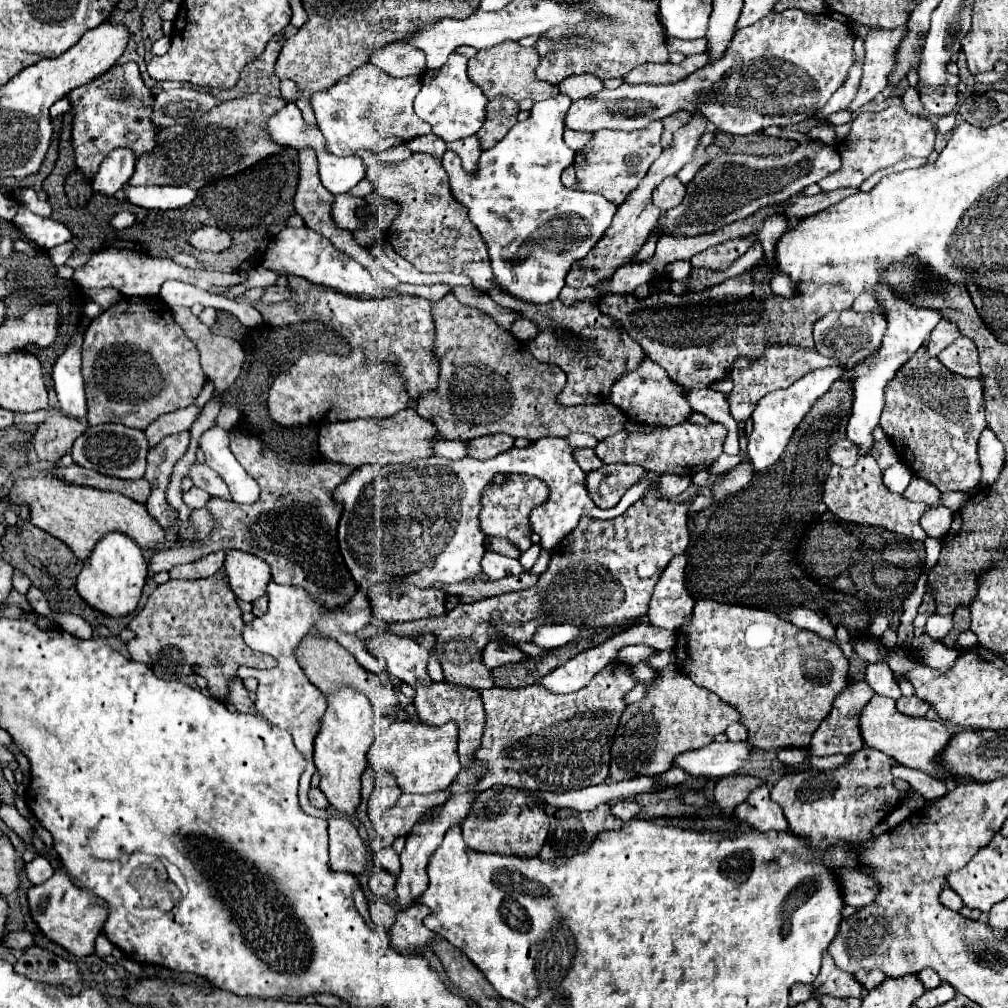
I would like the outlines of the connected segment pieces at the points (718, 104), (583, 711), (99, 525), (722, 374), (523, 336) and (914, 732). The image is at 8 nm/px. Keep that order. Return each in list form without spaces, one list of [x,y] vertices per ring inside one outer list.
[[[784,10],[780,14],[768,14],[752,26],[740,28],[738,34],[732,38],[730,46],[722,54],[724,58],[716,60],[714,64],[706,64],[698,68],[690,76],[682,78],[674,84],[622,84],[616,90],[604,88],[594,98],[586,98],[574,102],[566,114],[566,128],[596,132],[602,128],[612,130],[640,130],[654,120],[662,120],[678,110],[686,112],[700,112],[704,114],[718,130],[730,134],[752,134],[760,132],[768,126],[788,126],[798,124],[800,120],[812,118],[830,96],[838,90],[844,82],[848,68],[852,66],[852,44],[854,44],[854,30],[850,24],[834,20],[826,14],[810,14],[802,10]]]
[[[612,662],[600,670],[588,686],[572,694],[548,694],[542,686],[482,690],[486,728],[482,744],[476,754],[472,754],[470,764],[478,762],[484,770],[474,790],[482,792],[490,786],[504,784],[562,794],[602,784],[608,778],[614,732],[626,708],[624,696],[636,684],[638,678],[628,664]]]
[[[54,468],[40,470],[34,476],[16,478],[6,498],[16,506],[28,506],[30,522],[50,532],[58,540],[62,540],[82,560],[88,558],[88,554],[92,552],[92,546],[108,530],[120,530],[128,534],[144,550],[158,548],[164,540],[164,530],[156,526],[156,520],[146,512],[142,504],[130,498],[124,498],[122,494],[116,494],[116,492],[64,482],[54,474]]]
[[[744,272],[684,298],[668,292],[654,292],[646,300],[636,300],[632,294],[606,294],[600,298],[600,310],[624,322],[624,328],[640,342],[648,358],[660,364],[672,380],[688,390],[700,390],[724,380],[738,358],[758,360],[774,344],[814,348],[814,322],[832,310],[850,310],[852,302],[854,298],[844,294],[840,286],[816,284],[796,286],[792,298],[782,298],[770,286],[748,286],[748,272]]]
[[[520,318],[514,328],[512,328],[512,334],[518,338],[518,340],[530,340],[530,338],[536,338],[540,334],[540,328],[536,322],[528,322],[528,318]]]
[[[876,694],[876,698],[872,698],[872,704],[868,704],[864,714],[862,714],[860,730],[862,730],[864,746],[872,746],[872,748],[884,752],[886,756],[894,758],[902,766],[912,766],[916,770],[924,770],[932,778],[938,778],[938,780],[944,780],[944,782],[954,782],[954,784],[970,782],[968,778],[964,778],[960,774],[952,774],[950,770],[938,766],[938,758],[942,756],[944,748],[952,740],[952,732],[938,720],[908,718],[908,716],[900,714],[896,710],[892,698]]]

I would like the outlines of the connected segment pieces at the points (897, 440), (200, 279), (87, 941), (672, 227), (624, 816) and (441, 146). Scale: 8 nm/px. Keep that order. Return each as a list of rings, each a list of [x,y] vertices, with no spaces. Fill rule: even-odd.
[[[924,344],[888,382],[886,386],[886,402],[880,416],[880,428],[890,438],[894,448],[898,450],[900,462],[910,468],[912,474],[926,478],[934,484],[942,494],[944,492],[964,492],[976,494],[980,490],[980,462],[978,462],[978,438],[986,428],[984,418],[984,382],[982,378],[962,378],[952,374],[936,356],[928,354],[928,346]]]
[[[108,248],[102,252],[96,252],[84,266],[74,270],[72,280],[82,288],[82,290],[92,290],[92,288],[116,288],[124,296],[156,296],[164,280],[182,280],[186,284],[198,286],[198,288],[210,288],[210,286],[236,286],[240,280],[246,280],[246,274],[222,274],[222,272],[192,272],[188,268],[178,266],[172,260],[160,260],[160,258],[150,258],[146,254],[140,254],[136,250],[116,250]]]
[[[62,866],[44,884],[32,886],[28,890],[28,900],[34,922],[50,940],[58,942],[77,957],[97,955],[95,940],[102,934],[102,926],[108,920],[110,910],[100,898],[96,898],[96,894],[92,894],[92,890],[80,888]]]
[[[804,144],[786,154],[732,154],[732,158],[720,158],[720,162],[712,162],[712,166],[706,166],[700,170],[700,174],[696,174],[694,182],[686,186],[684,202],[674,210],[668,210],[652,232],[676,238],[716,232],[736,220],[746,218],[748,214],[754,214],[760,206],[784,202],[800,194],[806,186],[834,174],[840,166],[842,160],[838,152],[832,154],[832,150],[812,150],[812,146]]]
[[[620,800],[620,802],[616,802],[616,804],[612,804],[612,814],[614,814],[614,818],[618,818],[618,820],[622,820],[622,822],[628,822],[630,818],[634,818],[638,812],[640,812],[640,804],[636,804],[636,802],[630,802],[630,800]]]
[[[426,134],[426,136],[416,136],[412,138],[412,142],[406,144],[412,152],[428,152],[434,158],[442,158],[442,154],[446,152],[446,142],[442,138],[438,138],[436,134]]]

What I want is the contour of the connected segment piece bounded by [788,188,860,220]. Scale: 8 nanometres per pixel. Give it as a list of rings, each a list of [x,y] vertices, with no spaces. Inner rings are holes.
[[[838,188],[834,192],[822,192],[818,196],[802,196],[800,194],[800,198],[796,198],[796,202],[792,202],[792,206],[788,206],[788,218],[802,220],[810,214],[816,214],[816,212],[828,208],[830,204],[836,204],[836,202],[856,194],[856,192],[860,192],[860,190],[858,188]]]

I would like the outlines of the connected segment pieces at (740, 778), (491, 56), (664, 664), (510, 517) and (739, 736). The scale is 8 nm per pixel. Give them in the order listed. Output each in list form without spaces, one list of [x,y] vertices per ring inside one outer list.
[[[732,774],[732,776],[724,776],[716,782],[714,788],[714,802],[722,808],[722,810],[732,810],[736,808],[740,802],[744,802],[744,798],[748,798],[748,794],[752,792],[752,788],[762,786],[764,780],[754,778],[754,776],[744,776],[744,774]]]
[[[506,40],[506,42],[492,46],[492,48],[480,50],[474,58],[470,58],[468,78],[476,86],[480,86],[480,90],[484,92],[484,96],[488,100],[502,96],[502,98],[510,98],[514,102],[522,102],[526,98],[530,98],[532,102],[540,102],[540,100],[554,98],[558,94],[558,86],[548,84],[548,82],[540,82],[536,78],[534,72],[536,72],[538,62],[540,62],[540,54],[536,48],[524,48],[514,40]]]
[[[656,650],[652,656],[646,658],[646,664],[650,664],[654,670],[664,670],[670,666],[676,666],[676,656],[670,650]]]
[[[520,474],[508,476],[508,482],[504,486],[490,484],[490,488],[484,490],[484,510],[480,512],[480,522],[482,522],[484,534],[508,538],[520,552],[526,552],[532,546],[532,540],[530,540],[532,526],[528,522],[528,514],[530,514],[532,506],[538,506],[540,502],[544,502],[546,496],[548,496],[548,488],[544,486],[544,482],[540,482],[536,478],[520,476]]]
[[[740,722],[732,724],[732,726],[726,730],[726,736],[728,736],[728,740],[734,740],[734,742],[740,742],[740,740],[746,740],[746,738],[748,738],[748,734],[746,734],[746,730],[744,730],[744,726],[742,726]]]

